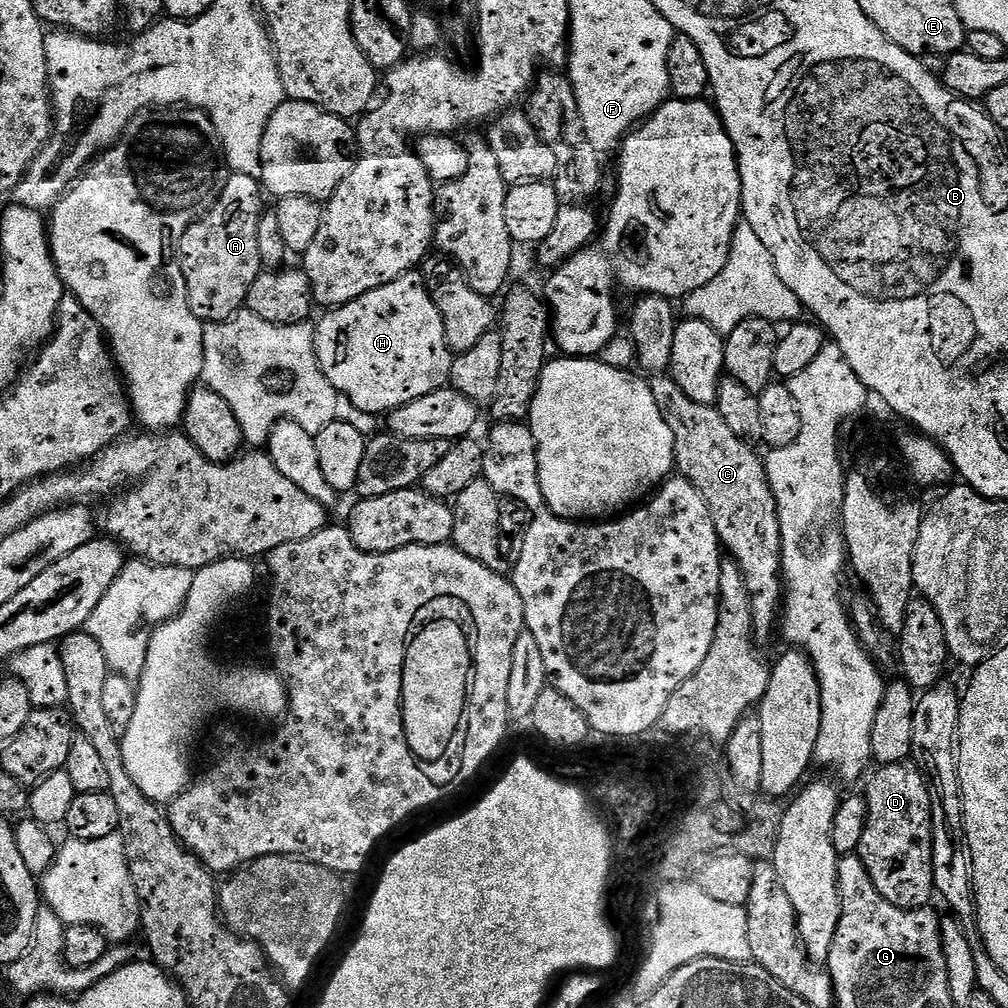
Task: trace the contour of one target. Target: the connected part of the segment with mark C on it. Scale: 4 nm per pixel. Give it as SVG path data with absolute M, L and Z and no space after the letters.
M660 374L651 381L652 393L654 394L654 402L658 402L658 410L662 410L662 418L666 418L666 426L670 426L670 434L674 434L674 450L676 451L676 468L679 475L683 479L689 480L692 485L698 490L698 494L702 494L702 498L706 498L706 506L710 506L712 517L714 518L714 526L716 533L720 539L721 545L726 549L727 555L735 560L736 565L740 567L741 572L744 573L744 581L746 582L746 590L748 591L748 601L752 604L752 634L757 641L763 642L772 636L772 631L777 631L778 621L782 616L782 597L784 594L784 585L782 583L782 573L780 570L780 563L784 555L782 554L782 534L780 533L780 522L778 520L778 510L774 502L774 494L768 485L768 475L764 469L763 459L758 455L756 457L757 449L751 444L747 444L742 438L738 438L738 434L734 434L734 430L730 430L730 426L726 423L726 418L722 418L720 409L702 402L694 402L694 398L686 398L686 394L682 394L680 387L672 381L671 375Z

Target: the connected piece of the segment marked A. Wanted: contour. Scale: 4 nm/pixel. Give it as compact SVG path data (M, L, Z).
M232 172L226 182L226 190L218 198L218 202L203 218L196 220L182 234L178 255L182 274L186 278L186 290L190 298L190 310L205 325L220 324L230 320L247 305L250 286L254 286L254 278L262 271L260 251L258 250L258 224L264 217L265 189L255 176L247 176L241 172Z

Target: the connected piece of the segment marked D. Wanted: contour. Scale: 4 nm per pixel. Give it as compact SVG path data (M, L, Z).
M911 762L902 764L885 764L871 773L872 781L868 784L866 799L868 817L866 830L862 830L859 856L870 874L870 882L886 902L899 908L927 908L933 903L934 874L932 873L932 807L930 794L922 774Z

